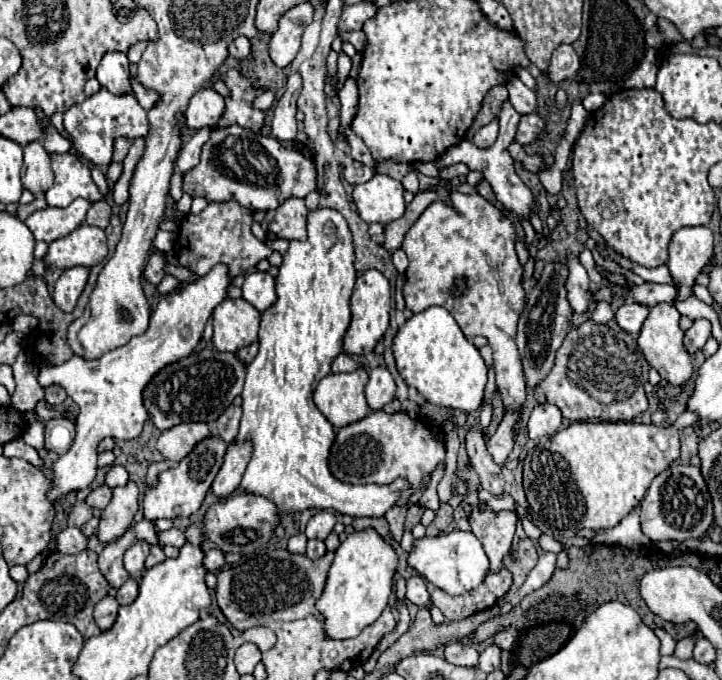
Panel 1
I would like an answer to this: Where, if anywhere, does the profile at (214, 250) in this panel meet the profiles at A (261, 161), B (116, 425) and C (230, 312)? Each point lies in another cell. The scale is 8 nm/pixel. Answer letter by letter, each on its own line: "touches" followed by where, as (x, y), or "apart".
A: touches (234, 201)
B: touches (214, 266)
C: apart

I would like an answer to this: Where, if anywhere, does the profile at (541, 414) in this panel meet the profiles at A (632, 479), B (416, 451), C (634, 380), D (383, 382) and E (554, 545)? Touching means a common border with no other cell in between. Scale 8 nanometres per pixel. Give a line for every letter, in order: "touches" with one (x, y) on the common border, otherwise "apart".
A: touches (549, 435)
B: apart
C: touches (556, 407)
D: apart
E: apart

